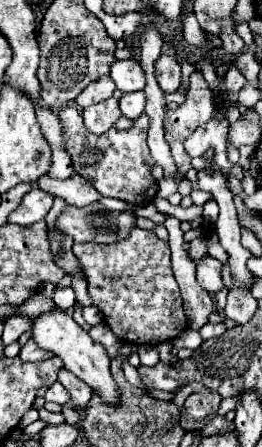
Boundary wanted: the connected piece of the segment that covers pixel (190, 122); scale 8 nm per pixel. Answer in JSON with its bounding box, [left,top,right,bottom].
[164,73,218,173]

